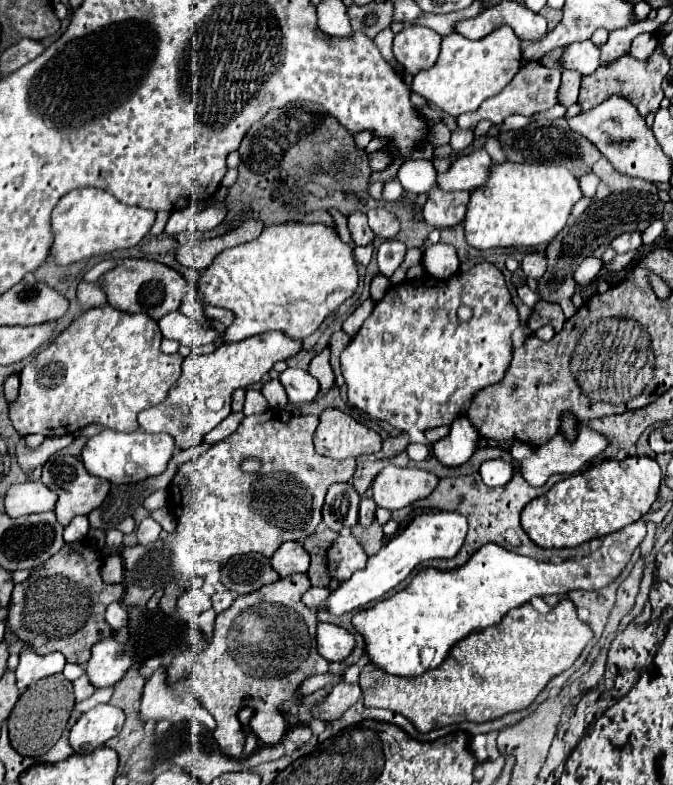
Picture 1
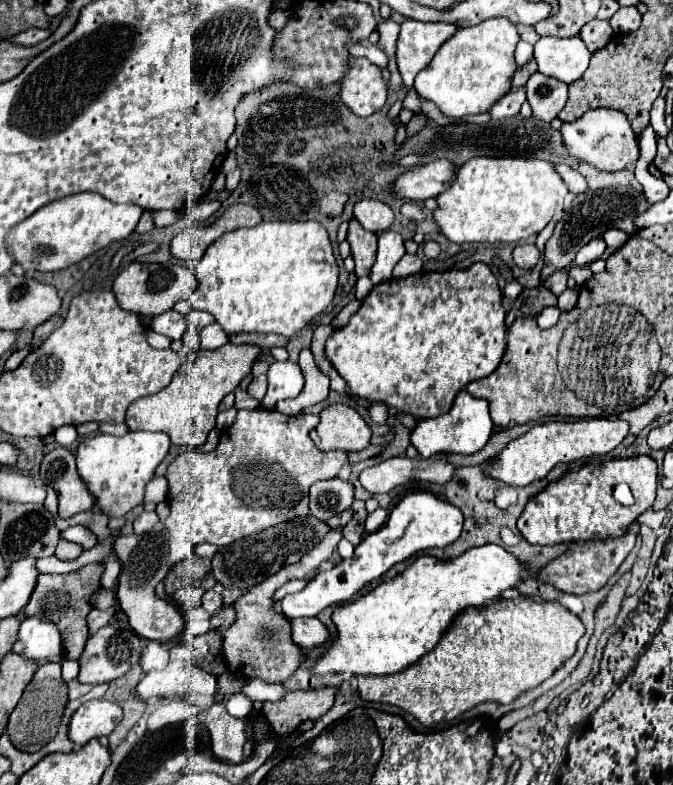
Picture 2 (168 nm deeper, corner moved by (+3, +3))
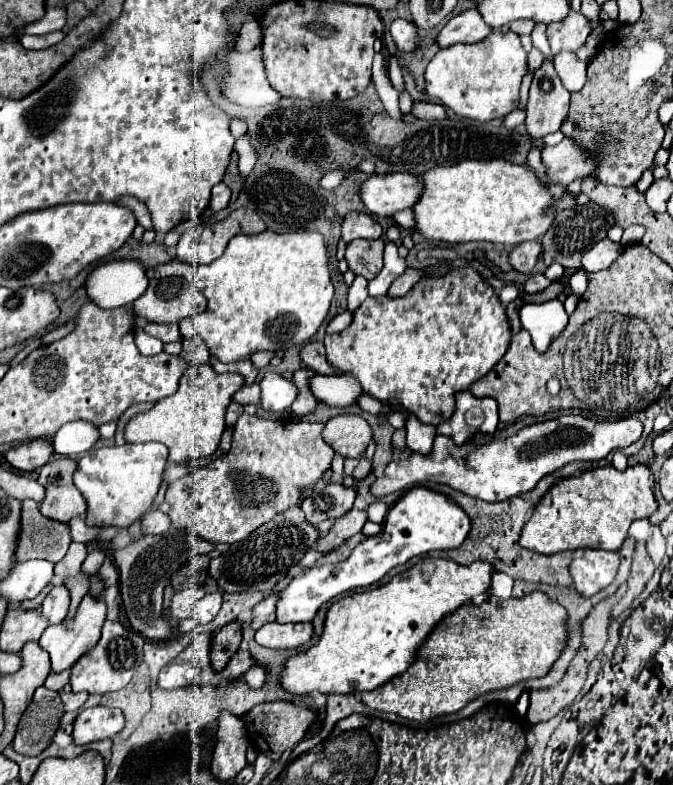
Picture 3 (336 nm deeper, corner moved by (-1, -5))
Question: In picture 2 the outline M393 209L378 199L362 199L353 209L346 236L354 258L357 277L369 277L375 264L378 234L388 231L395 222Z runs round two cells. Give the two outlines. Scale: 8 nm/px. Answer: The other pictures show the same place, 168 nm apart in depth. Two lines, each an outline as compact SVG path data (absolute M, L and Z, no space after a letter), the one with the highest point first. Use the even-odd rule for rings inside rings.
M369 198L356 203L352 218L359 221L360 226L364 229L376 234L388 231L396 221L395 213L393 213L393 209L389 205L378 199Z
M352 218L348 221L346 240L350 245L350 254L355 260L354 274L357 274L357 277L369 277L376 260L378 234L364 229L359 221Z

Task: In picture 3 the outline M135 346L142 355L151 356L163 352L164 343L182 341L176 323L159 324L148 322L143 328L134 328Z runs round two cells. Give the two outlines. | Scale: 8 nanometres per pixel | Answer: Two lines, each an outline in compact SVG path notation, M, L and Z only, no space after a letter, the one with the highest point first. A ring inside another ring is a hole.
M148 322L142 329L147 335L157 337L163 344L182 341L181 331L176 323L159 324Z
M139 327L134 328L134 334L135 346L139 349L139 352L141 352L142 355L151 356L163 352L164 344L157 339L157 337L147 335L147 333Z

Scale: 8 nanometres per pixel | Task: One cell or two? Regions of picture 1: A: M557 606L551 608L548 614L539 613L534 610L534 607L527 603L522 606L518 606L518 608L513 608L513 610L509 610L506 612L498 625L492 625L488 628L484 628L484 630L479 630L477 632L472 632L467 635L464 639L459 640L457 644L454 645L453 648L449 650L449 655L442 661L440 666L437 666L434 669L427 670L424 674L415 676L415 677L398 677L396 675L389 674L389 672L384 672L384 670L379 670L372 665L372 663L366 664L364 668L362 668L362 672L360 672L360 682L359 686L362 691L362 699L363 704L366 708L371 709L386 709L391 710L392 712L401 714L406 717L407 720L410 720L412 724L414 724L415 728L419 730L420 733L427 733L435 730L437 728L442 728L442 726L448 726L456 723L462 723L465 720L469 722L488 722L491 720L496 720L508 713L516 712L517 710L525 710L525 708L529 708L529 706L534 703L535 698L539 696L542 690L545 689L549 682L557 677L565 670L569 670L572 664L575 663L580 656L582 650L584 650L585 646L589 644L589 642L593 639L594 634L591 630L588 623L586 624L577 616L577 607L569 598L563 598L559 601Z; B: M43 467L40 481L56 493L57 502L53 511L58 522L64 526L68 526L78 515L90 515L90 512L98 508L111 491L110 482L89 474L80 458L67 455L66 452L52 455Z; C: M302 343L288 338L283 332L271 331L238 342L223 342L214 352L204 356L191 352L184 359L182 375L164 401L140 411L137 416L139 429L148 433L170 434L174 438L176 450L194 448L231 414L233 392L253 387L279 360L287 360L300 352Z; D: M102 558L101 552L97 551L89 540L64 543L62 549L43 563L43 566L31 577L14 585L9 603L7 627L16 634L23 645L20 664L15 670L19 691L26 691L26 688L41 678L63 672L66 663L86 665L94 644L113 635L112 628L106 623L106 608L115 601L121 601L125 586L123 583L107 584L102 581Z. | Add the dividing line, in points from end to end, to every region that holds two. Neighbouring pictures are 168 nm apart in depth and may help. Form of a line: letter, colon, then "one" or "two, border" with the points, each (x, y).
A: one
B: one
C: one
D: two, border (23, 645), (29, 644), (41, 654), (49, 651), (58, 651), (67, 662)

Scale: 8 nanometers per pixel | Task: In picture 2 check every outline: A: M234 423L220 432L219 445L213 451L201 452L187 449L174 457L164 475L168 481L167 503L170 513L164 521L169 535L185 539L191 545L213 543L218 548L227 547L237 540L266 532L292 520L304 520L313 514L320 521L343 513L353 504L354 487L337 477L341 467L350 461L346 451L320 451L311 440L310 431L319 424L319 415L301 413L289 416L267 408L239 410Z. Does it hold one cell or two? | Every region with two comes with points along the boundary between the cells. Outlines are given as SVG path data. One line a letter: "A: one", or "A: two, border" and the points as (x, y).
A: two, border (336, 477), (316, 481), (310, 487), (309, 509), (311, 513)

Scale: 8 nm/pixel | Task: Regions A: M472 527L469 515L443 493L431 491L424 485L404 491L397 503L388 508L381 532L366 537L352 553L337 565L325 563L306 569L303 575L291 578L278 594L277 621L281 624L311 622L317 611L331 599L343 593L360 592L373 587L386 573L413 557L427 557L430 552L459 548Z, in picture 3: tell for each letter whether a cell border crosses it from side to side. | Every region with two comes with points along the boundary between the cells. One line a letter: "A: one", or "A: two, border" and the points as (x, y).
A: one

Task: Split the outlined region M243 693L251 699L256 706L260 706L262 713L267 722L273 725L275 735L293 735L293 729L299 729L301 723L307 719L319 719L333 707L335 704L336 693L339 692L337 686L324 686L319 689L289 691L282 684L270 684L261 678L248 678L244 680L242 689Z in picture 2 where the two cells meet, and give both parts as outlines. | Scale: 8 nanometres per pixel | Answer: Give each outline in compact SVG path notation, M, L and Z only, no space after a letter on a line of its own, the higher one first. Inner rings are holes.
M261 678L244 680L242 691L256 706L266 702L280 701L288 693L284 685L266 683Z
M324 686L319 689L307 691L289 691L280 701L262 703L260 713L265 716L267 722L273 725L273 731L275 731L277 737L279 737L279 735L293 735L293 733L295 733L293 729L295 729L295 727L299 729L301 723L308 721L307 719L316 721L315 719L323 717L335 704L335 696L338 692L339 688L337 686Z

